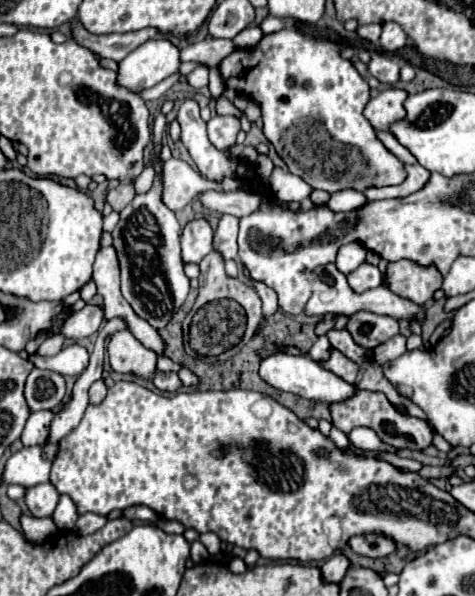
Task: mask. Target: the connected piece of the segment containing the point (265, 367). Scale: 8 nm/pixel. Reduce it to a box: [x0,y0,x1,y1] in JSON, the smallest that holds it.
[260,353,358,405]

